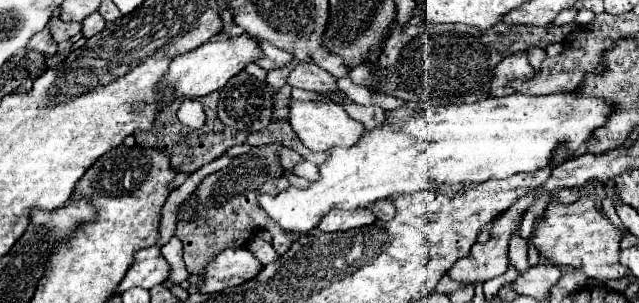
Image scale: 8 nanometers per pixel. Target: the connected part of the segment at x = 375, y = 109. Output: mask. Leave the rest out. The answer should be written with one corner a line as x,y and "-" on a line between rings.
350,98
344,100
344,110
354,120
358,120
360,124
364,124
366,128
374,128
374,126
384,124
384,116
386,116
386,112
380,106
360,106
360,104
352,102

